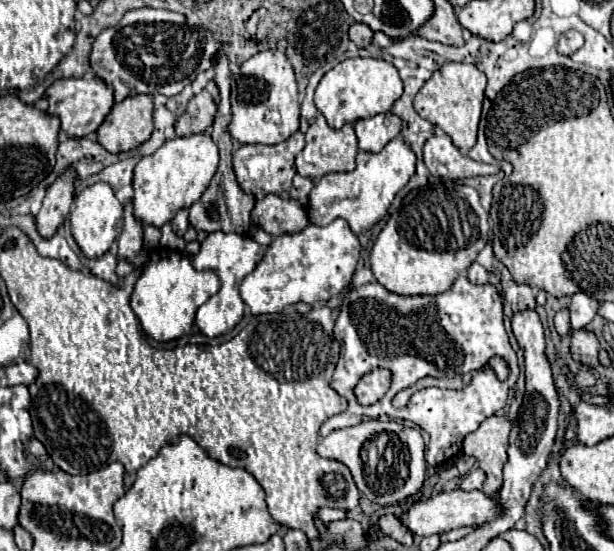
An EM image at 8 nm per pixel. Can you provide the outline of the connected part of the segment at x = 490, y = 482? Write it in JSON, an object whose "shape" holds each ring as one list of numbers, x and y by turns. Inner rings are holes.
{"shape":[[492,415,476,431,466,435,462,443,462,453,476,457,480,469,486,473,482,491,488,495,496,495,502,487,502,465,506,461,510,427,512,423,504,415]]}

